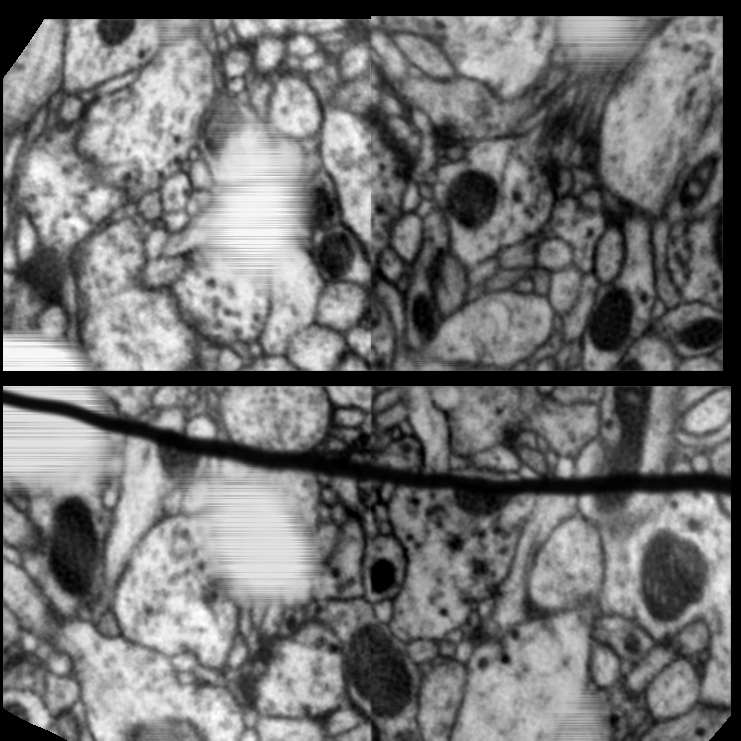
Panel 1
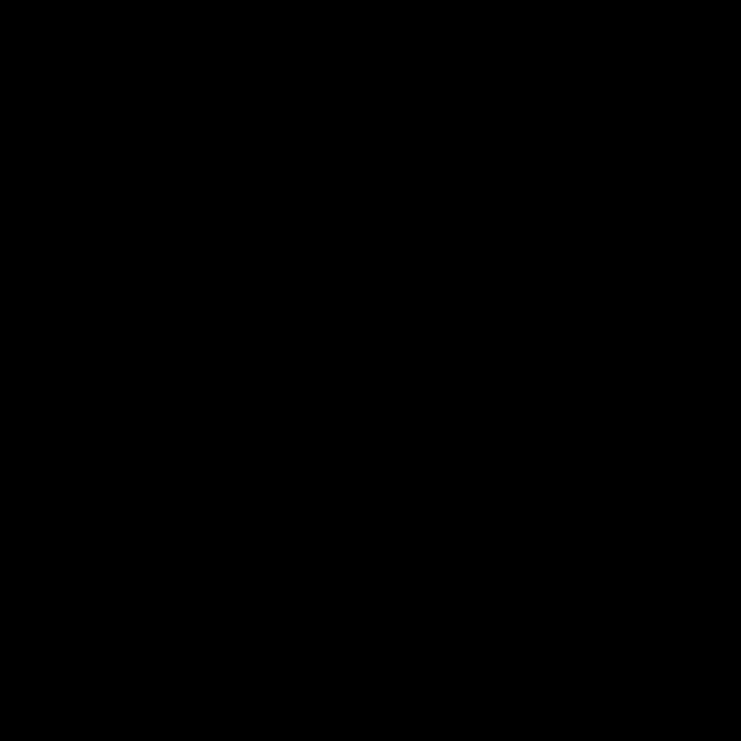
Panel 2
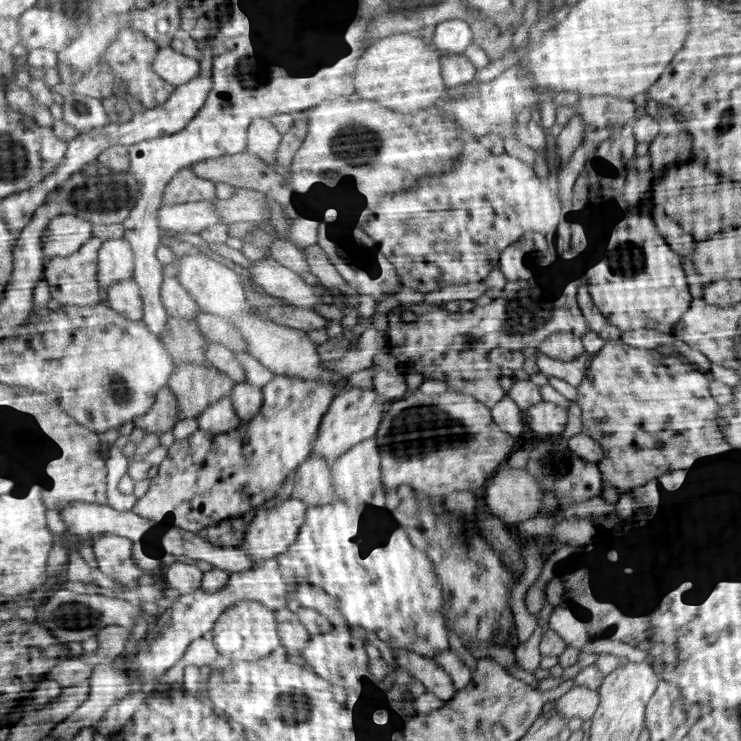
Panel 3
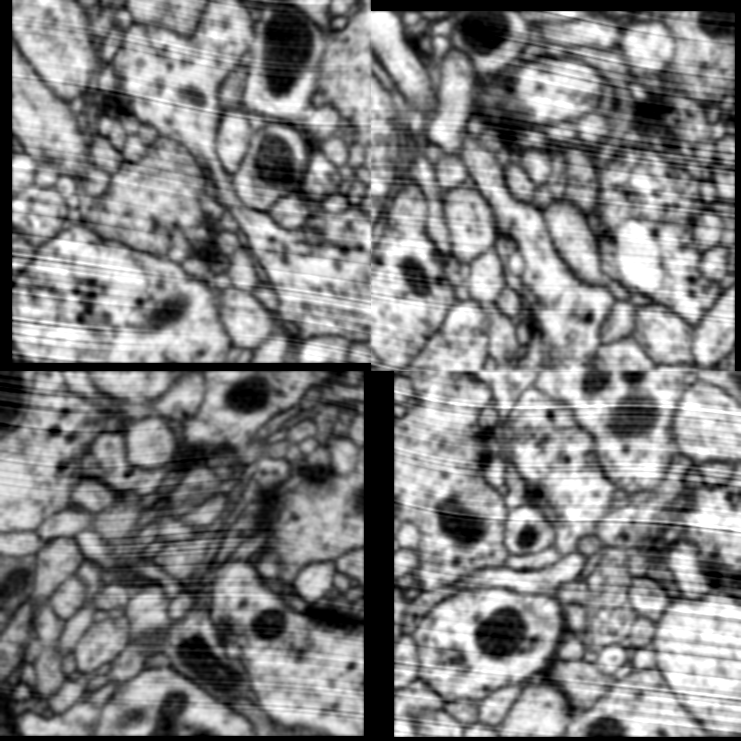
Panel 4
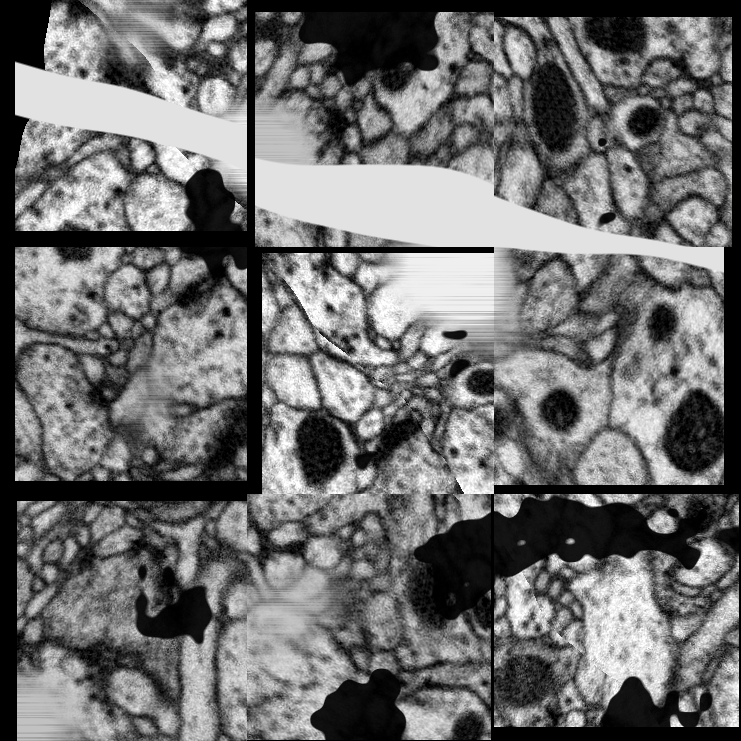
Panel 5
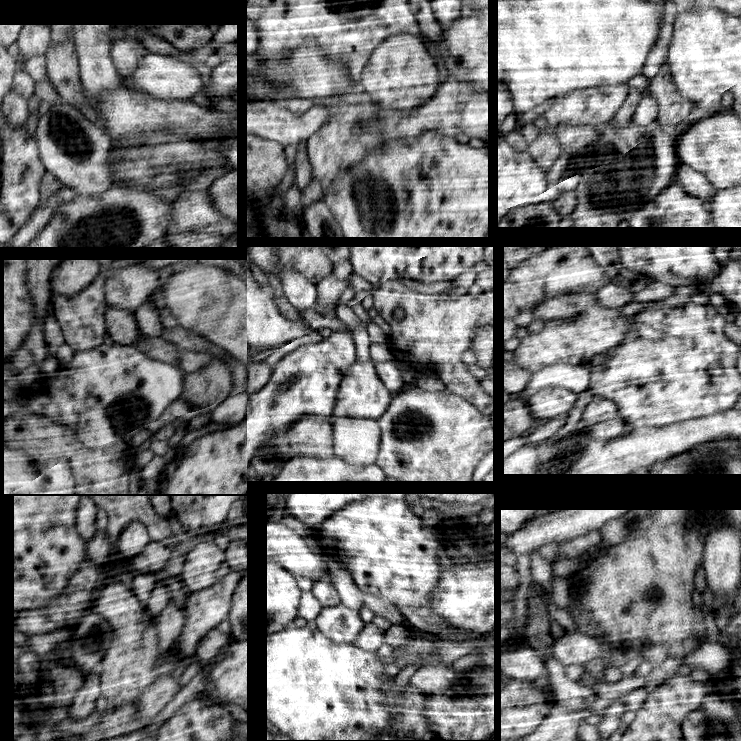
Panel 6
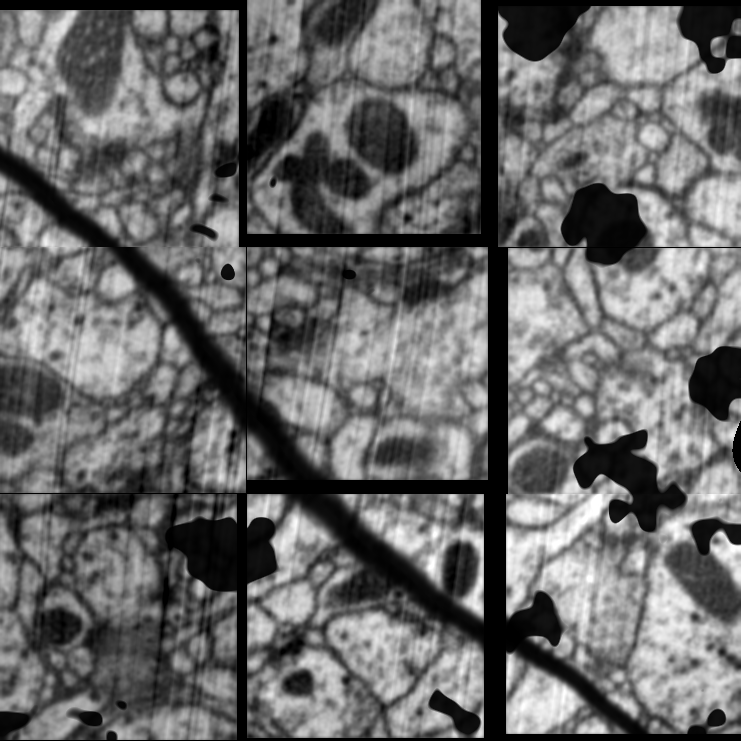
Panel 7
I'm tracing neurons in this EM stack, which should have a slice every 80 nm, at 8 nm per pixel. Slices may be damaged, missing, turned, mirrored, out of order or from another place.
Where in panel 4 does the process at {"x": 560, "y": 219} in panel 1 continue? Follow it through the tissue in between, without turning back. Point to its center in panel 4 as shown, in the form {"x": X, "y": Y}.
{"x": 103, "y": 461}

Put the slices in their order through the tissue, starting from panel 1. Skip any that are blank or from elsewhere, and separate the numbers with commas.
1, 6, 5, 3, 4, 7

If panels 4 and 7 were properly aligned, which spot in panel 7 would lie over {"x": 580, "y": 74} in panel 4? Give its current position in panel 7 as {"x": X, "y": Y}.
{"x": 88, "y": 546}

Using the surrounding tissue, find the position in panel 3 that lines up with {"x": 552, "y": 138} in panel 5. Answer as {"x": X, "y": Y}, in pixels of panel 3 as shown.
{"x": 131, "y": 194}

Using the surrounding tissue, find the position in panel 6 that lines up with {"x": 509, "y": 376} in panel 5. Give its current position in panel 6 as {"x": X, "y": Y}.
{"x": 332, "y": 186}

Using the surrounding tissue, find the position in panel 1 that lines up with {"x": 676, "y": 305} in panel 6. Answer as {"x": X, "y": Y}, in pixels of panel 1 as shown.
{"x": 244, "y": 632}

